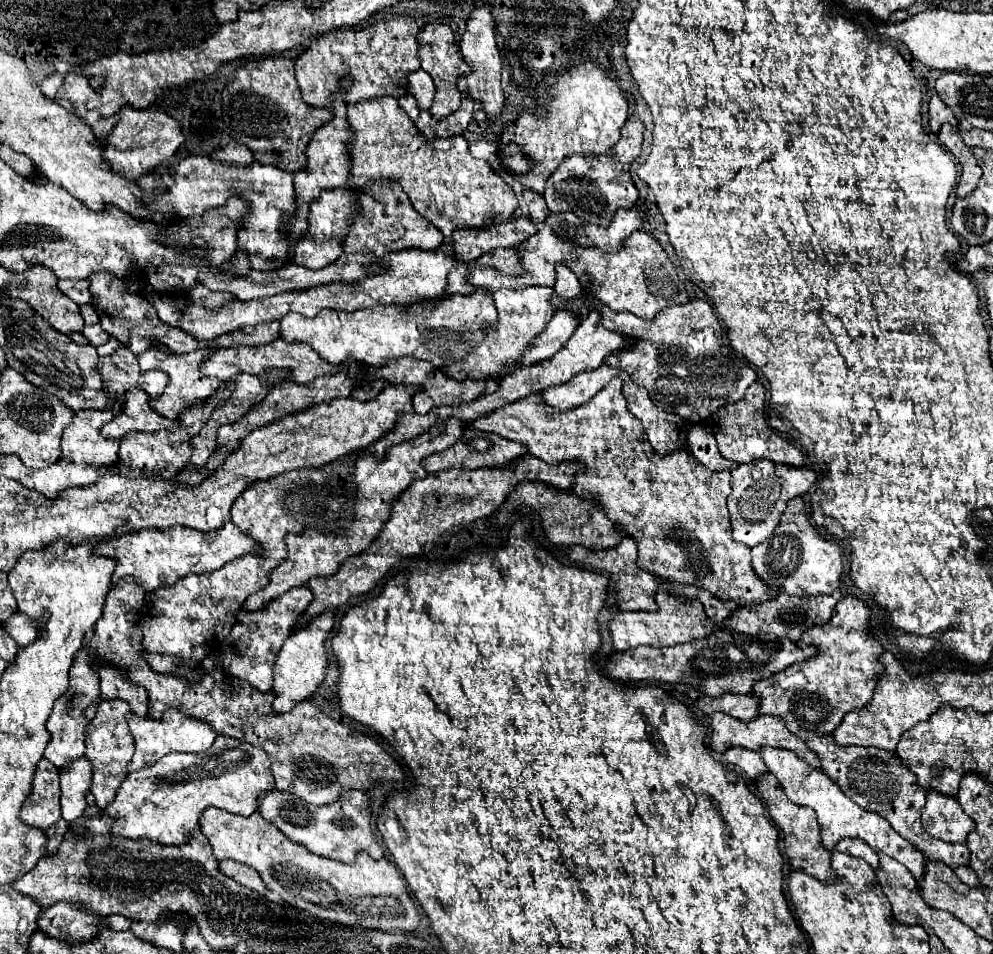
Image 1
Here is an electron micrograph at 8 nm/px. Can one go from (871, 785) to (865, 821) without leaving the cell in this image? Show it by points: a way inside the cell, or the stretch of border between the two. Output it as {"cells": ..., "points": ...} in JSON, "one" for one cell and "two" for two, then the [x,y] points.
{"cells":"two","points":[[822,771],[836,782],[840,790],[854,804],[861,806],[868,812],[878,813],[886,818],[892,825],[892,828],[914,847]]}

